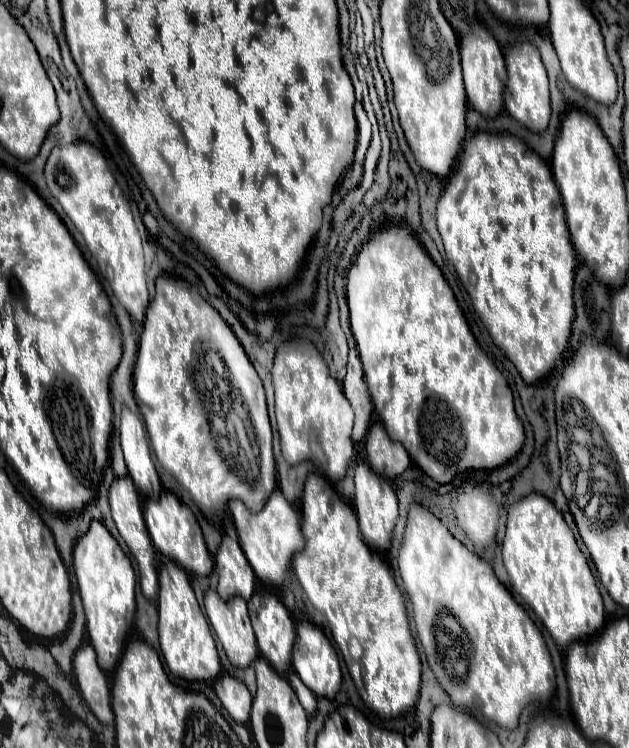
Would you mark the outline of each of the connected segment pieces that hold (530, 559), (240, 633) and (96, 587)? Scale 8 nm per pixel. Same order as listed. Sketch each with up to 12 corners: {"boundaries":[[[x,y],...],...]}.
{"boundaries":[[[550,498],[510,506],[514,590],[558,648],[592,636],[604,604]],[[216,590],[204,608],[230,662],[252,664],[258,648],[242,596]],[[98,520],[72,550],[90,644],[110,672],[136,612],[134,570]]]}

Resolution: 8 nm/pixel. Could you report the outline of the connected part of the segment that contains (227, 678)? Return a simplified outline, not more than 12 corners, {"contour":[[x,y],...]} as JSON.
{"contour":[[230,674],[214,682],[216,696],[236,722],[250,718],[246,684]]}

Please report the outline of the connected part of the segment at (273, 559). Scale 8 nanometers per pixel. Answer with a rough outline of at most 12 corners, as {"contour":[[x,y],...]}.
{"contour":[[284,494],[260,512],[230,500],[240,546],[264,584],[282,584],[304,548]]}

